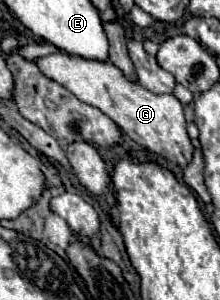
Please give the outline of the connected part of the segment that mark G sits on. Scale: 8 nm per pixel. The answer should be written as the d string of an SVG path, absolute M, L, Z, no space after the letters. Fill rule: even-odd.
M55 52L35 60L39 70L73 92L81 102L99 108L107 114L129 138L139 146L163 156L169 162L179 164L181 168L191 162L193 144L187 136L187 122L183 118L183 104L173 94L153 94L141 84L123 76L123 72L113 66L109 60L87 60L81 56L71 56L67 52Z

